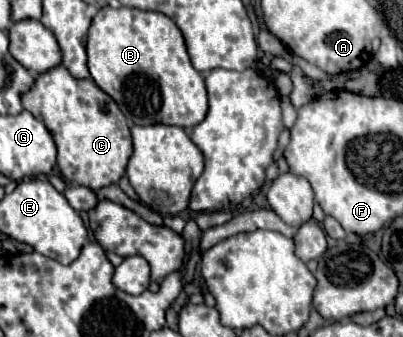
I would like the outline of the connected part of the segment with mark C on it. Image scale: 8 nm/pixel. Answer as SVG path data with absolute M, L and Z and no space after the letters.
M56 65L40 73L34 85L22 93L22 107L50 131L58 147L58 167L66 181L94 191L120 181L132 155L130 127L116 101L92 79L76 79L64 65Z

